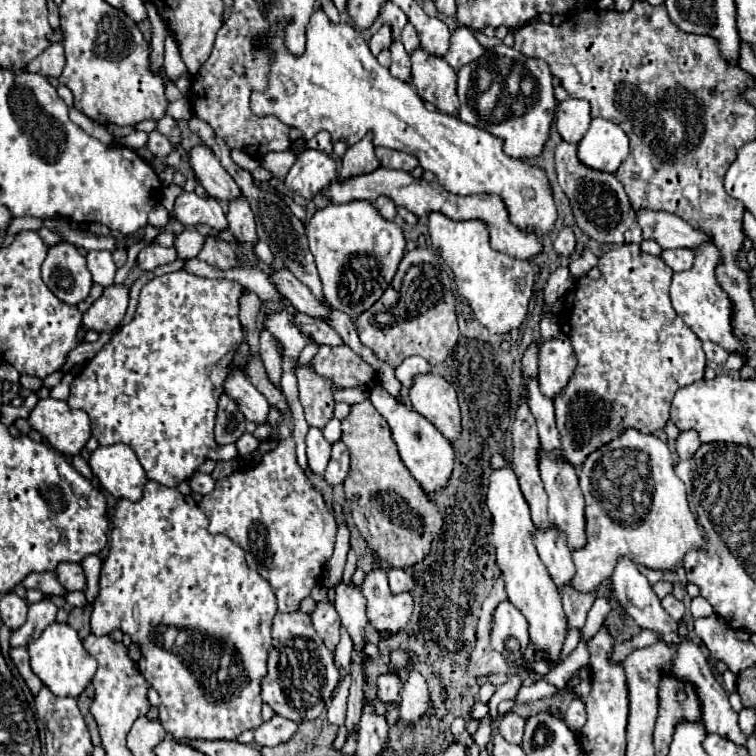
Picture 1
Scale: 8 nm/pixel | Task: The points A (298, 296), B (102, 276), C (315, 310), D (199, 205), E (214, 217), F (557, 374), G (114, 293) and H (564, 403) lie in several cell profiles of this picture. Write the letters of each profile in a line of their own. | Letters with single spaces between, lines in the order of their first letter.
A C
B
D E
F
G
H

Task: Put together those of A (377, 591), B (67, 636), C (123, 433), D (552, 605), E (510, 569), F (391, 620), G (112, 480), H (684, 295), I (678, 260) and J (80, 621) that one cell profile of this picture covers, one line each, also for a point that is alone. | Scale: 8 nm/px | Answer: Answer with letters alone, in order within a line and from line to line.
A F
B
C
D E
G
H
I
J

